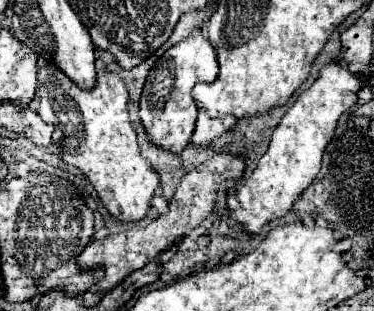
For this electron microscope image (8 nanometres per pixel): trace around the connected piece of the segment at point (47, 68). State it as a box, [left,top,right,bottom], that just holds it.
[37,61,159,223]

